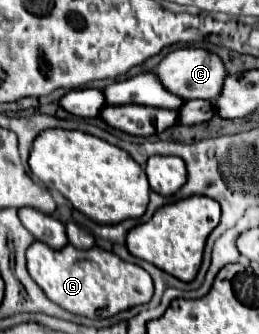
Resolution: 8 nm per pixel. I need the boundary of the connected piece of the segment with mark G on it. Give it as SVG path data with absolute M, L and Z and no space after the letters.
M33 242L27 248L27 270L51 302L87 318L111 318L133 306L147 304L153 296L153 280L141 266L125 262L99 246L79 250L67 244L63 250L53 250L43 242Z

